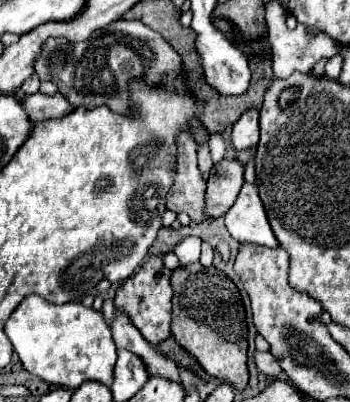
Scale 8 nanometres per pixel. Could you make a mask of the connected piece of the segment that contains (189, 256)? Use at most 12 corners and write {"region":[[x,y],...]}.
{"region":[[185,237],[173,247],[183,265],[199,259],[201,239]]}

